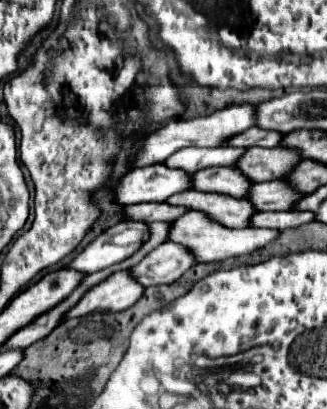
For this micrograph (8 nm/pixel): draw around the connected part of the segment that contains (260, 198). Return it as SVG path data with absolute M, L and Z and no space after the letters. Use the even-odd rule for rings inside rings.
M283 180L253 184L249 192L249 200L255 204L259 212L291 210L301 198L303 194L297 194L297 190L293 190L289 182L283 182Z

